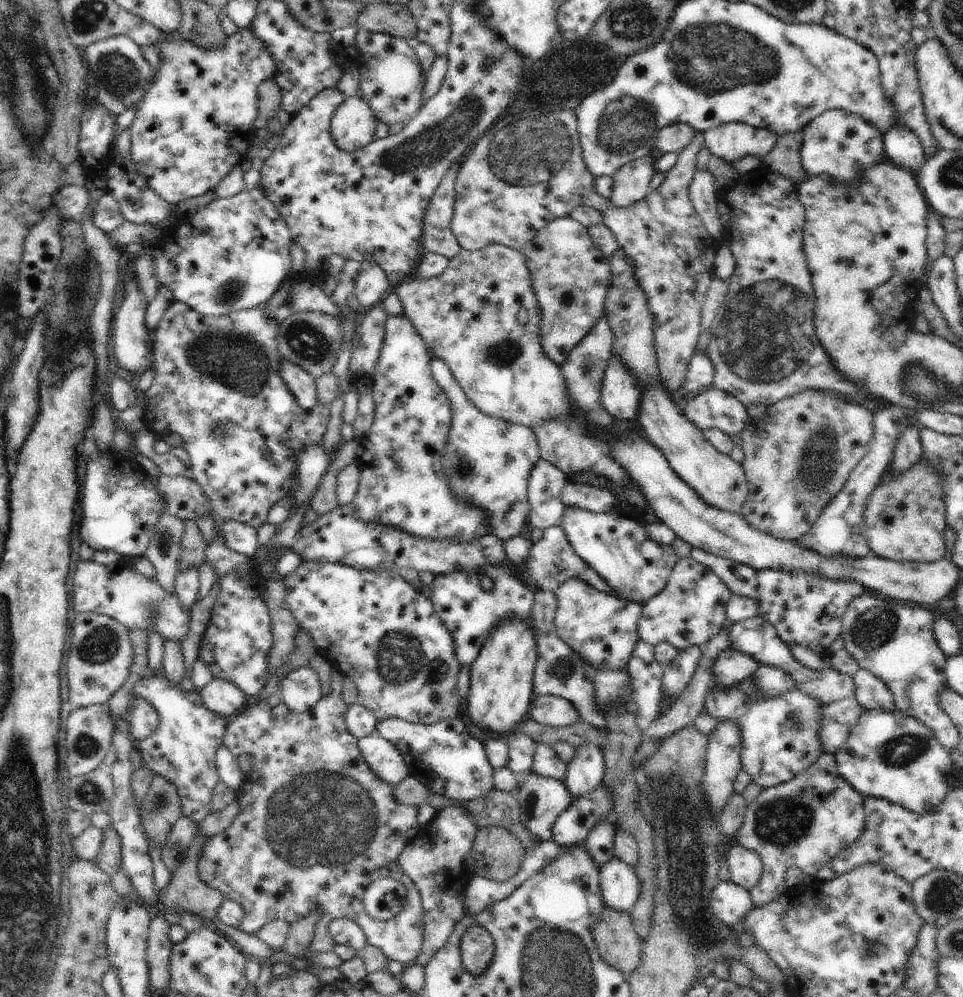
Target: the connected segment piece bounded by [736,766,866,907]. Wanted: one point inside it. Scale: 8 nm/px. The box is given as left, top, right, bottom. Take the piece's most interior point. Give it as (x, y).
(805, 822)

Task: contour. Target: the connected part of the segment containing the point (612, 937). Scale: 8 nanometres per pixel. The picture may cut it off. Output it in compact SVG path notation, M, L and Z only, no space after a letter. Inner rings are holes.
M605 907L593 937L602 960L619 970L628 981L640 964L643 949L642 938L637 935L630 914Z

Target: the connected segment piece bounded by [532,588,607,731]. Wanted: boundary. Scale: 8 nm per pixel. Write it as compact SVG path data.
M548 590L535 591L535 602L532 608L532 617L534 618L534 626L538 630L538 636L535 636L535 642L538 648L538 659L534 668L534 698L542 695L557 695L566 698L572 702L576 710L580 714L580 719L587 724L592 724L598 730L607 729L606 714L602 714L602 710L596 704L596 688L594 684L588 680L586 670L584 670L584 660L570 646L567 646L556 632L554 626L554 618L557 610L557 601L555 592Z

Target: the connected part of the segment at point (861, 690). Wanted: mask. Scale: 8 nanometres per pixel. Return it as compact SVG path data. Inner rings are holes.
M859 669L852 676L856 684L854 699L865 710L880 708L882 711L895 712L897 710L894 704L894 698L890 688L879 680L874 674L865 669Z

